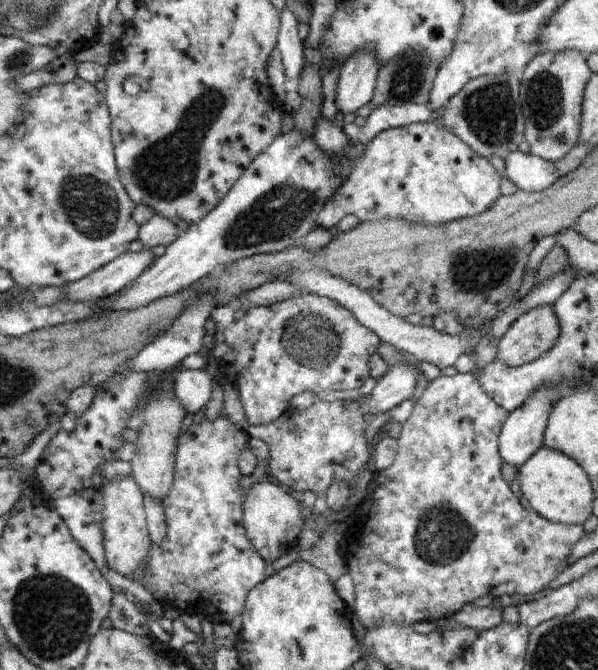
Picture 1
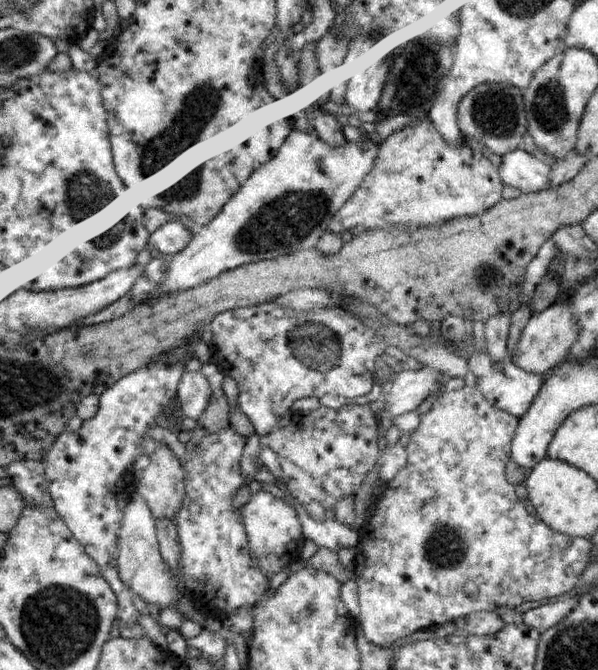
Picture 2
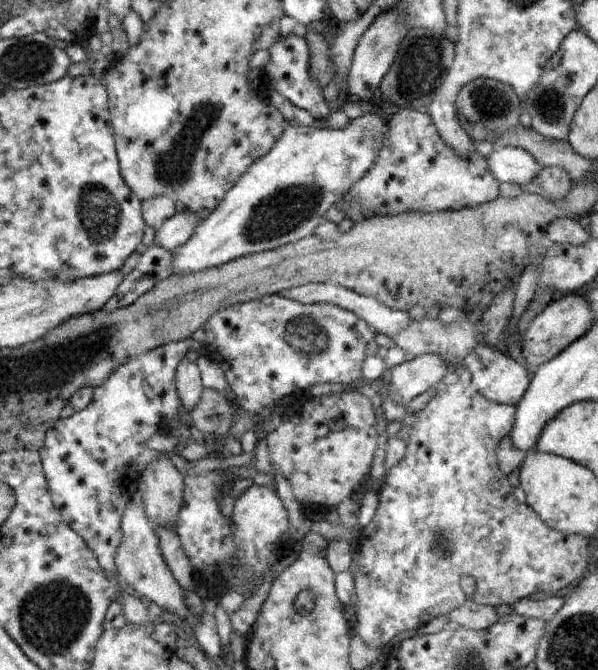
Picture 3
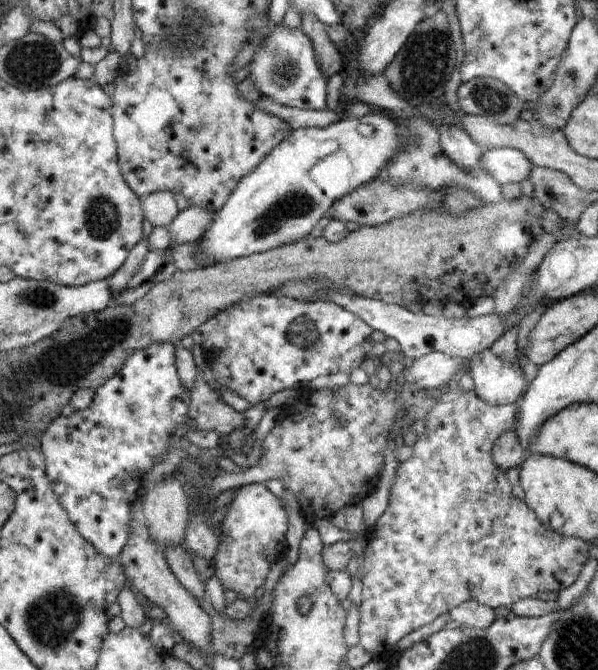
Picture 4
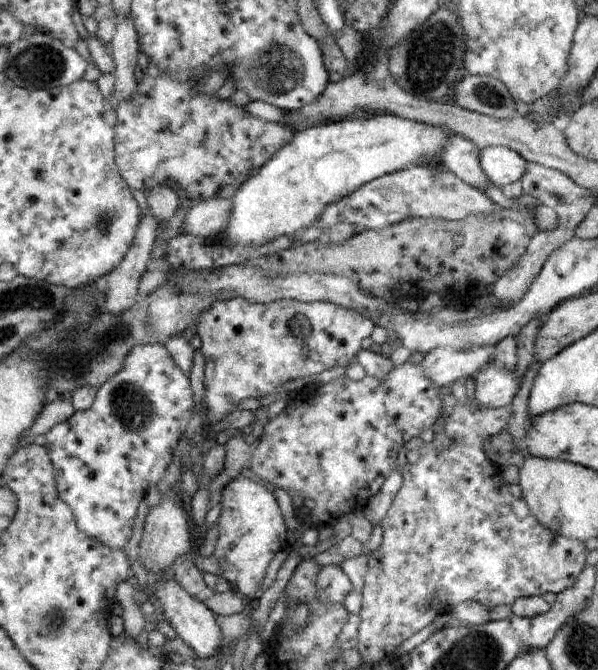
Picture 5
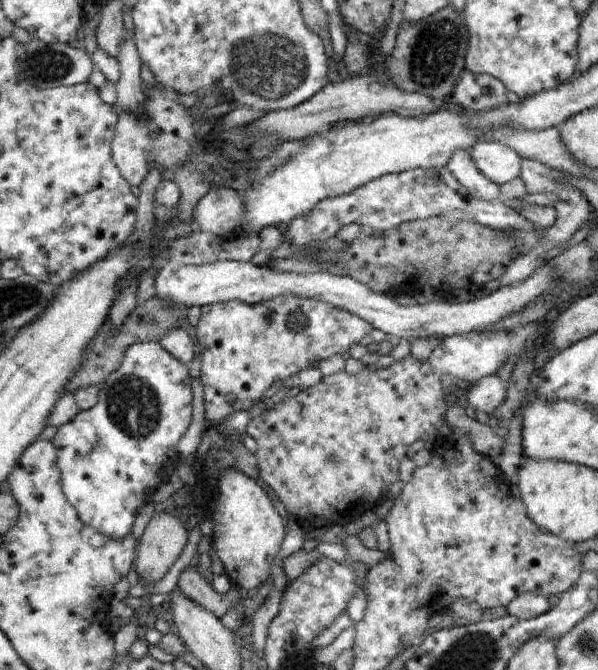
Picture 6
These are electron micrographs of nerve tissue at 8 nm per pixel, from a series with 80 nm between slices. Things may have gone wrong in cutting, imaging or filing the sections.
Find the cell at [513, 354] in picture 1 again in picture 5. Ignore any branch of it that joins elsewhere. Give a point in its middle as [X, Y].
[570, 321]

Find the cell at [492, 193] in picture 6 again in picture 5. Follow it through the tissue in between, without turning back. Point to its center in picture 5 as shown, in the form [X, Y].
[460, 156]

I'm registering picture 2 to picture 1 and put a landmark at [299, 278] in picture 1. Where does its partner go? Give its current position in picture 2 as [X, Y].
[305, 287]

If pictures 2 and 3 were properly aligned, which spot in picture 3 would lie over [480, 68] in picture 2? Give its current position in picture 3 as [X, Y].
[476, 63]

